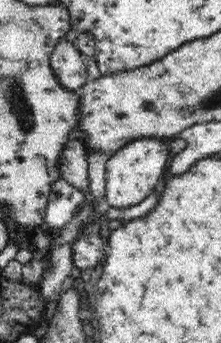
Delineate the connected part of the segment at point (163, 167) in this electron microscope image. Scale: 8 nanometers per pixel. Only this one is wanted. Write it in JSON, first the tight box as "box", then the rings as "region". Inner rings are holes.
{"box":[105,137,173,207],"region":[[[143,137],[125,143],[105,163],[105,192],[108,205],[128,207],[140,203],[144,197],[157,190],[162,177],[167,173],[169,160],[173,157],[168,145],[159,138]]]}

